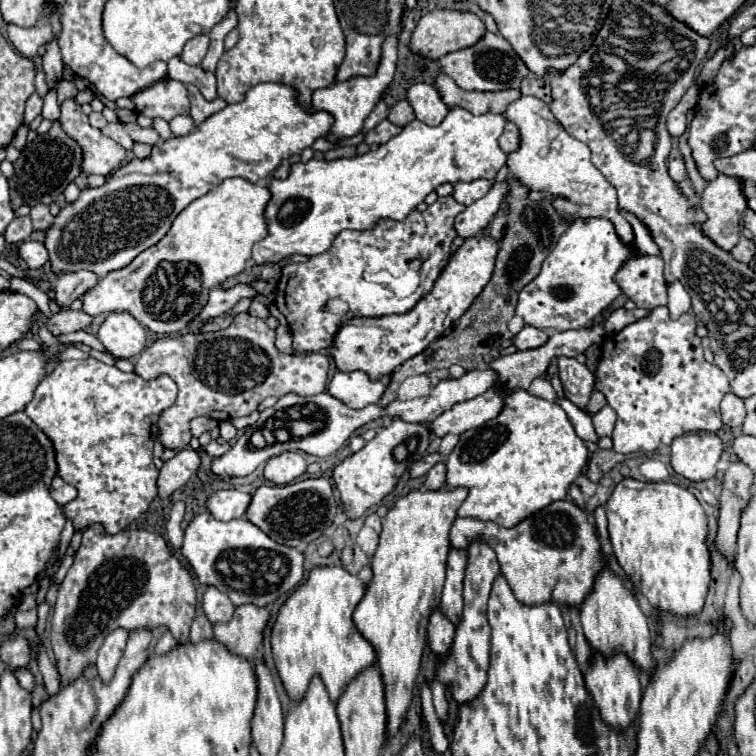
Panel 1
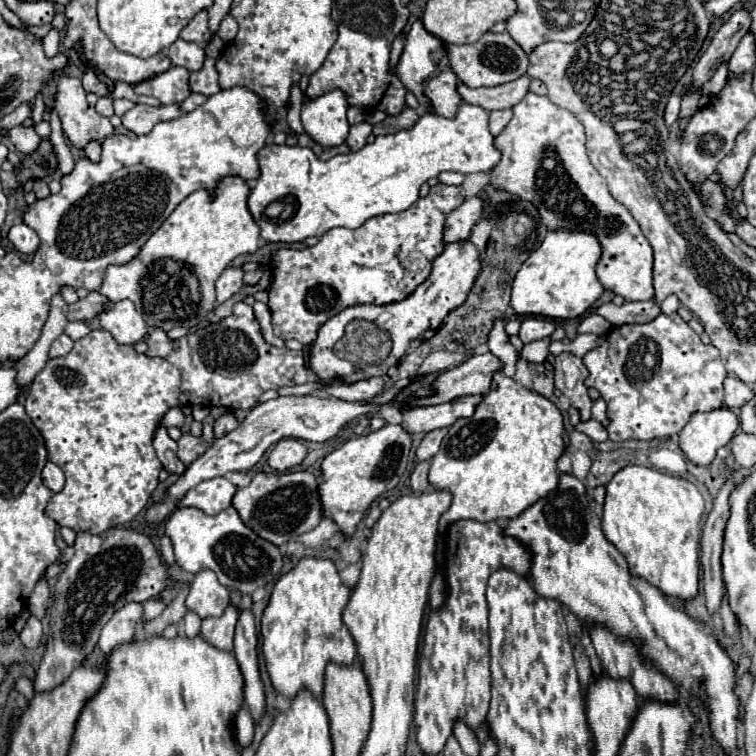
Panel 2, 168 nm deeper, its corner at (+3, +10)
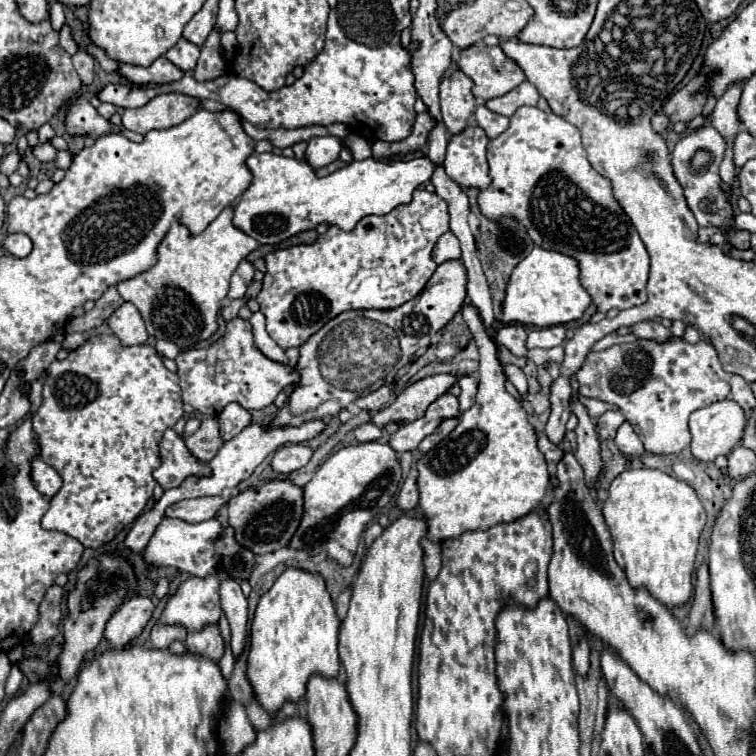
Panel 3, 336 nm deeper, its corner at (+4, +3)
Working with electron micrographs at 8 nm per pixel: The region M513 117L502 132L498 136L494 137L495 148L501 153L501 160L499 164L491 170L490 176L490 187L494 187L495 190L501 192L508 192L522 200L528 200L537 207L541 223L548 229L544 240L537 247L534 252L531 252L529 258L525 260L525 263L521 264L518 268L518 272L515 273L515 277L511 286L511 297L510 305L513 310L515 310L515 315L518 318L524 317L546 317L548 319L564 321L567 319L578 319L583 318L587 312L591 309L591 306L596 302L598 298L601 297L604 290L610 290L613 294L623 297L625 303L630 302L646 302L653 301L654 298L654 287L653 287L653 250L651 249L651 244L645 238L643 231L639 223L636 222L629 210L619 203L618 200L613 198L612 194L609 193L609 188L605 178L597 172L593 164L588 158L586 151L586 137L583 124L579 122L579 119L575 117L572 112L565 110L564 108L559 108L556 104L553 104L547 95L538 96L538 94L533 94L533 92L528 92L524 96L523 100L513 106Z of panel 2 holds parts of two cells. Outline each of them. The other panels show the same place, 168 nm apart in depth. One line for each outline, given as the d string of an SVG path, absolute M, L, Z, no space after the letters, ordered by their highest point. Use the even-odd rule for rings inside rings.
M528 92L523 100L513 106L513 117L502 132L494 137L495 148L501 153L499 164L491 170L490 187L508 192L537 207L541 223L548 231L567 230L593 233L601 246L601 258L596 267L597 278L604 290L623 297L625 303L653 301L653 250L639 223L629 210L613 198L605 178L597 172L588 158L583 124L572 112L553 104L547 95Z
M547 231L541 244L515 273L510 297L515 315L518 318L546 317L557 321L583 318L604 291L596 273L600 258L601 246L593 233Z

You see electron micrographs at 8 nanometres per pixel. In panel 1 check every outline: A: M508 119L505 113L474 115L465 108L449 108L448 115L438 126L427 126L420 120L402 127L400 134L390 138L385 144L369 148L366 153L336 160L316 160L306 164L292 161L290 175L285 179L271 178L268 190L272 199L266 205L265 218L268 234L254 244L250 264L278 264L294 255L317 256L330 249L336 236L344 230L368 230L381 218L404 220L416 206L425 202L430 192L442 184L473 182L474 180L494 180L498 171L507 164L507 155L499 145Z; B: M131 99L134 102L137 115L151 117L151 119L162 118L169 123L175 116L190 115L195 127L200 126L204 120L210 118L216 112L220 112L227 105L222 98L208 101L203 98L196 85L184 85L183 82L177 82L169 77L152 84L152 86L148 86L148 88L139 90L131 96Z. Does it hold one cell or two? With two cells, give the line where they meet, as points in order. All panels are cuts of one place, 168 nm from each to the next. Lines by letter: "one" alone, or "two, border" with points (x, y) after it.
A: one
B: two, border (185, 85), (190, 104), (189, 114)

